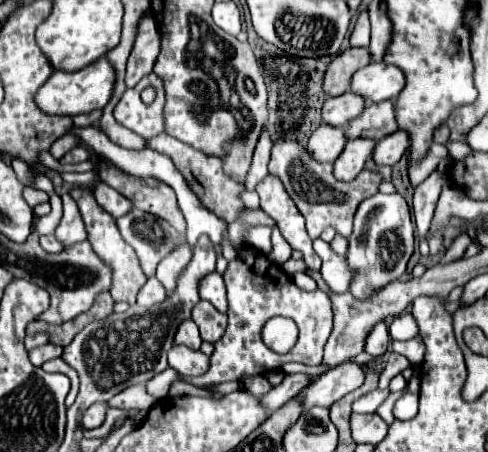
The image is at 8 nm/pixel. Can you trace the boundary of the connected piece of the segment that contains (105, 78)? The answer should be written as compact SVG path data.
M101 57L95 63L79 69L79 71L73 71L73 73L53 71L53 75L37 91L35 105L39 107L39 111L43 111L47 115L75 117L75 115L91 113L91 111L103 109L107 105L107 101L111 99L111 93L113 93L113 83L115 83L115 69L111 67L111 63L105 57Z

